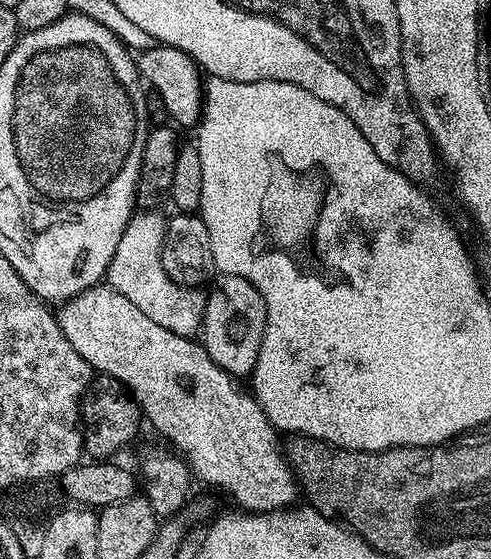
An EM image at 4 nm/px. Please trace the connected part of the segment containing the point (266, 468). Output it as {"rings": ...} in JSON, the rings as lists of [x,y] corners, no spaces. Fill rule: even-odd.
{"rings":[[[95,286],[84,290],[80,295],[73,296],[70,300],[65,301],[59,308],[62,309],[57,309],[56,312],[58,325],[64,330],[64,338],[68,338],[68,342],[72,342],[72,350],[76,350],[76,354],[80,354],[80,358],[84,362],[88,362],[95,373],[116,378],[130,391],[130,395],[134,397],[139,408],[142,409],[145,423],[147,425],[150,423],[164,439],[171,440],[175,444],[173,447],[184,457],[186,463],[190,466],[191,473],[197,479],[199,476],[204,483],[219,488],[228,499],[234,500],[233,507],[235,509],[244,512],[276,512],[280,508],[291,507],[297,501],[294,499],[299,499],[300,489],[297,480],[294,478],[294,471],[290,468],[290,462],[286,458],[280,440],[278,444],[278,439],[280,439],[278,429],[272,426],[272,422],[264,414],[264,410],[258,405],[253,395],[247,389],[245,392],[238,385],[241,383],[235,377],[229,376],[219,364],[212,362],[212,358],[206,352],[205,347],[197,339],[172,334],[172,330],[164,330],[164,326],[152,322],[152,318],[148,318],[148,314],[144,314],[134,303],[128,302],[128,298],[124,298],[124,294],[120,294],[115,288],[109,286]]]}

